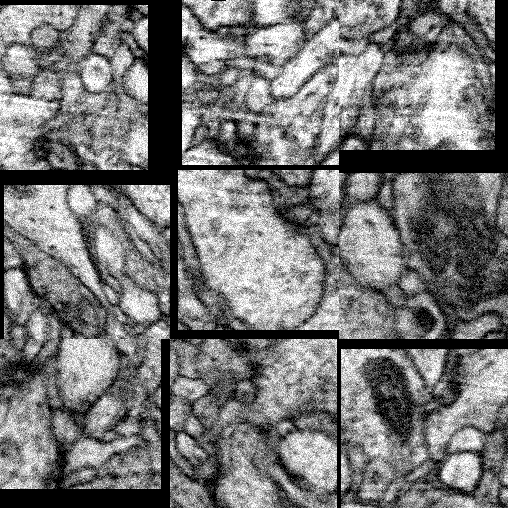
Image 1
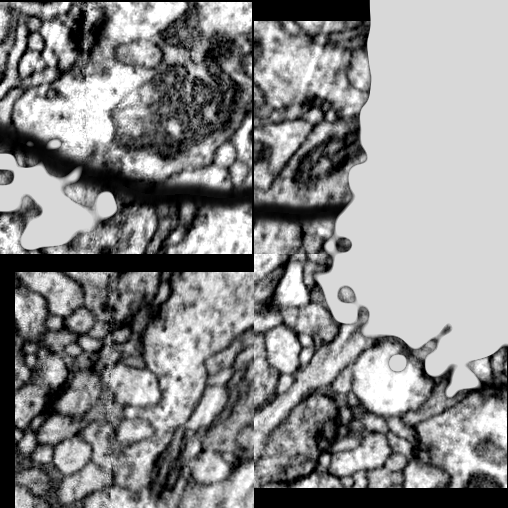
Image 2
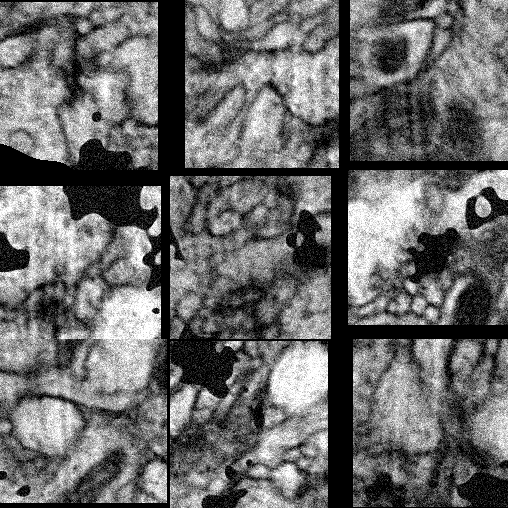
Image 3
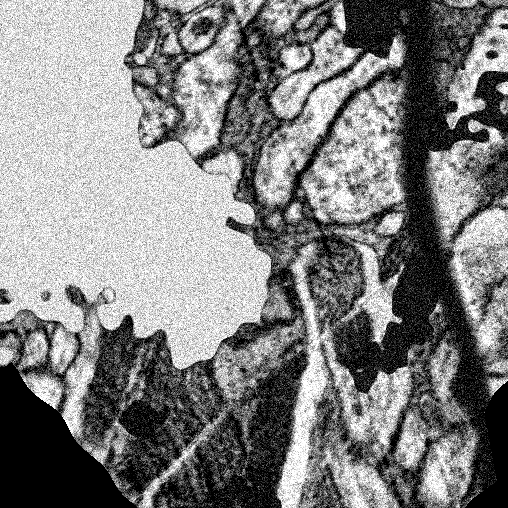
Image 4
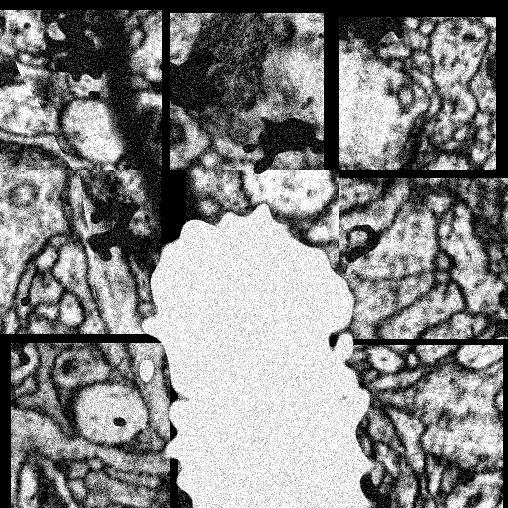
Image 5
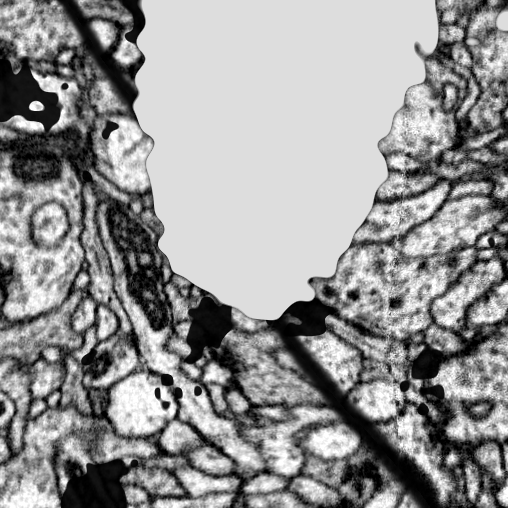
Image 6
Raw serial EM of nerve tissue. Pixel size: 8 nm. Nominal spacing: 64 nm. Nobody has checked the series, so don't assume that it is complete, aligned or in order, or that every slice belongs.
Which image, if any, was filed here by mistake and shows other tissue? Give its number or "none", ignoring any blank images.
4

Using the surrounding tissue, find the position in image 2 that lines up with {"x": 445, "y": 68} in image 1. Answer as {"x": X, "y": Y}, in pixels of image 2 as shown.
{"x": 32, "y": 126}

